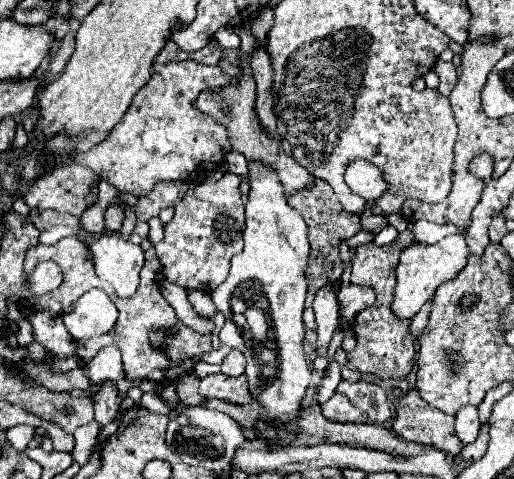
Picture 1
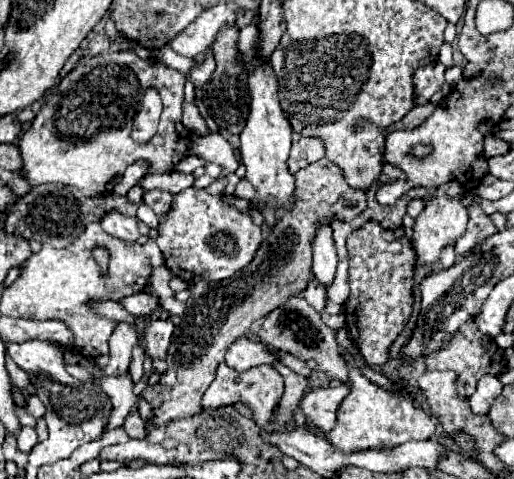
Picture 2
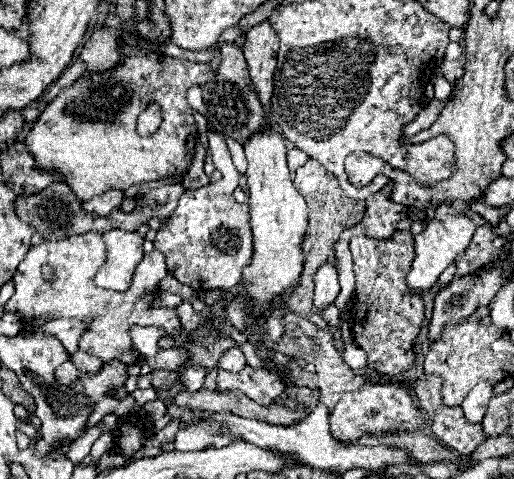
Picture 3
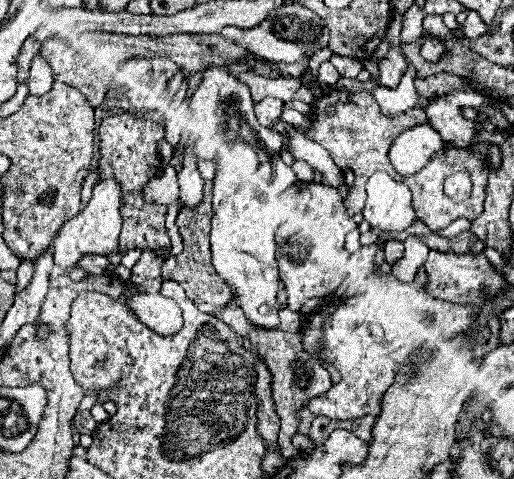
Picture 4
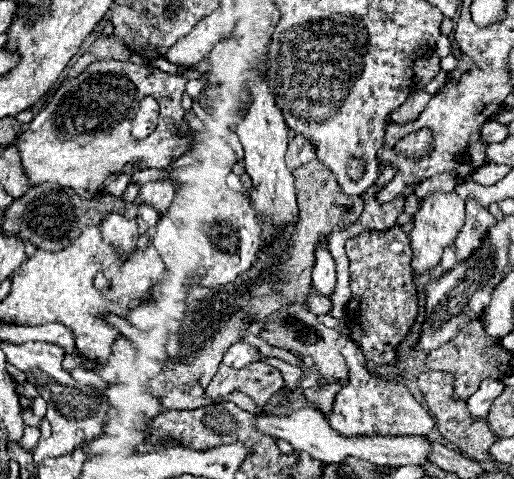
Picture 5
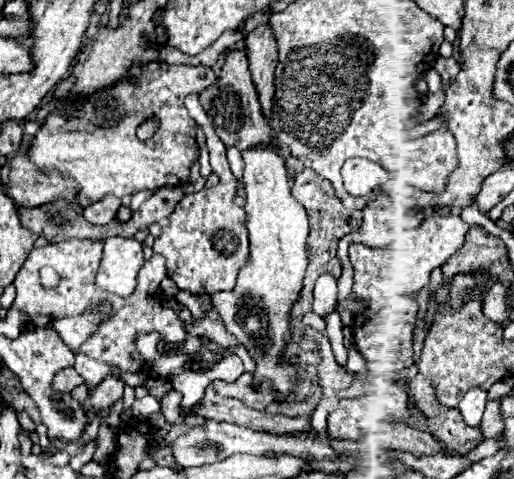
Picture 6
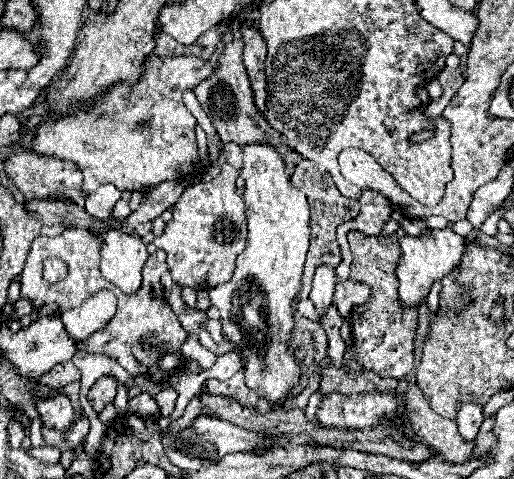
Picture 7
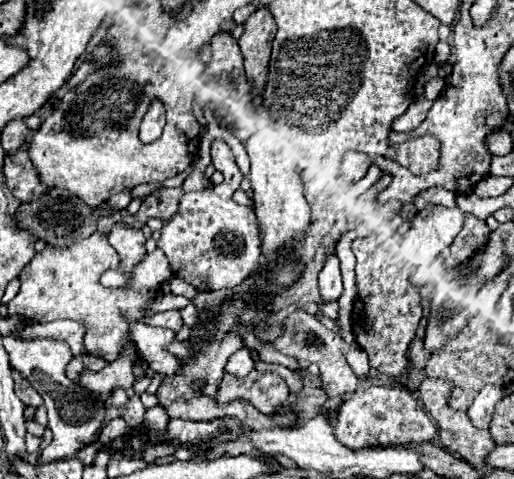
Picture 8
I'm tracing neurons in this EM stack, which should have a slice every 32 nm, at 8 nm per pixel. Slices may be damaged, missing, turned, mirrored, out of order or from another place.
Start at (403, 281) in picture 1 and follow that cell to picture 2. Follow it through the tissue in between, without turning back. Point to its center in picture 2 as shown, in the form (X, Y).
(444, 219)

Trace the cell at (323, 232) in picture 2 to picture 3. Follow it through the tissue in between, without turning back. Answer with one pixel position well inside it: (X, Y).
(327, 289)

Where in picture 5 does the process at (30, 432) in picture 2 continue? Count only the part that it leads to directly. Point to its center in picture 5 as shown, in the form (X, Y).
(32, 437)

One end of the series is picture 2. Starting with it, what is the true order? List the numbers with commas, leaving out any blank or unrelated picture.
2, 5, 8, 3, 6, 7, 4, 1

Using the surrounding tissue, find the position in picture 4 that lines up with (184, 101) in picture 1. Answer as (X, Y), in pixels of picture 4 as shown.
(344, 377)

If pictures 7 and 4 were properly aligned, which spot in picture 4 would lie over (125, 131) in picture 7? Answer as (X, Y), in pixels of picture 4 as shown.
(400, 341)

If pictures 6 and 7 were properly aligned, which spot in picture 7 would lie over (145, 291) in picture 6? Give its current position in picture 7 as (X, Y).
(147, 286)

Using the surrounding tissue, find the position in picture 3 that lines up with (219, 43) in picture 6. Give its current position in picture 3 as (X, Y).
(219, 41)

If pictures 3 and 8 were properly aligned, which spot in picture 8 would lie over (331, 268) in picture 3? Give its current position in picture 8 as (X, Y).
(335, 270)

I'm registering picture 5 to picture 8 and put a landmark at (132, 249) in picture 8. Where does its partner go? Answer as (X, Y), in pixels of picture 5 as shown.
(125, 248)

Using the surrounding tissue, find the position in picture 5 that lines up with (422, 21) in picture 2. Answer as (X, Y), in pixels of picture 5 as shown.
(418, 10)

